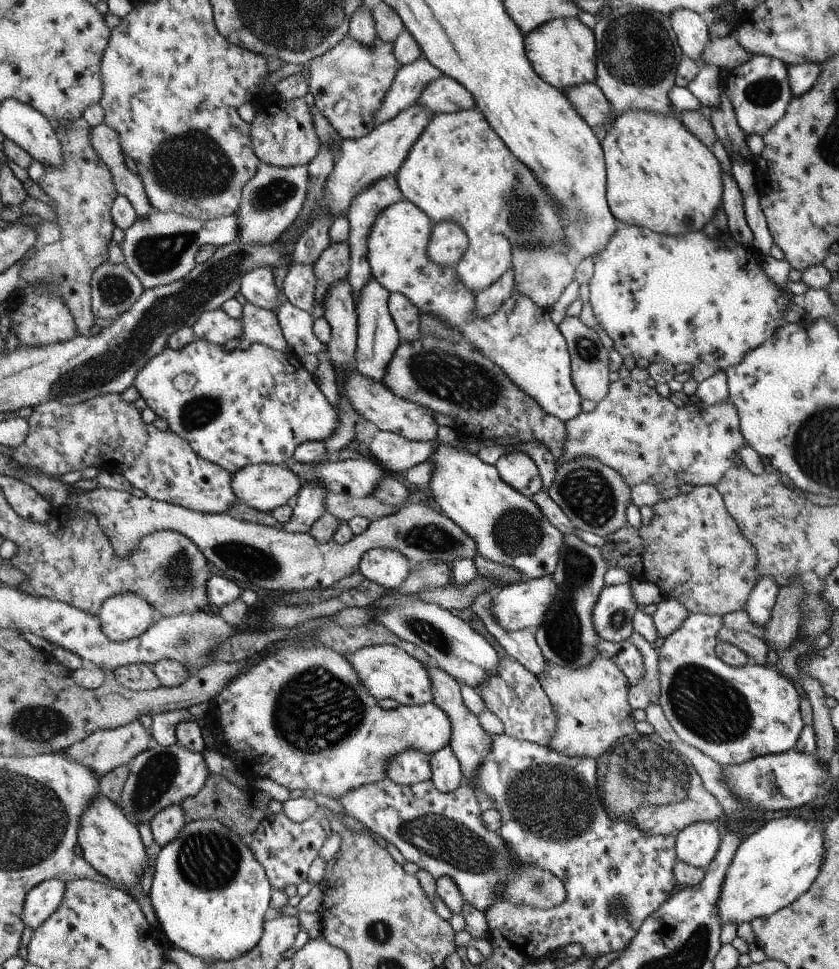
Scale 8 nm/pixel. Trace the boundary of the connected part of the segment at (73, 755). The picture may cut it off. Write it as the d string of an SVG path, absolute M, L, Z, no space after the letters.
M135 720L123 727L96 731L90 737L77 742L70 749L66 749L62 756L66 756L66 760L76 760L78 763L87 764L102 781L105 774L118 769L119 766L130 764L134 758L148 749L148 742L152 738L151 733L151 730L144 728L139 720Z

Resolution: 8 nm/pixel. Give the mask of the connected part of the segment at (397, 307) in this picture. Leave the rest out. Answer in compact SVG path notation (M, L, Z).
M390 293L387 305L402 342L416 340L422 336L419 330L422 312L407 295Z

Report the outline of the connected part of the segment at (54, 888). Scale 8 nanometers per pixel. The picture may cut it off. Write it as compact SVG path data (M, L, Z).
M60 879L41 882L31 890L23 906L22 918L26 928L37 929L50 918L62 902L66 883Z

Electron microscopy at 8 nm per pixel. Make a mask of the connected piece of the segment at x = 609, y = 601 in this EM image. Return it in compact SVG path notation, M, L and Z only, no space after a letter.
M629 585L604 586L599 594L593 608L592 624L603 641L625 641L634 632L632 617L638 605Z

